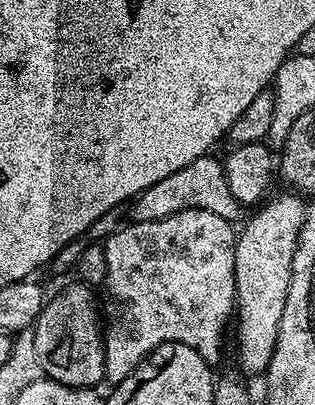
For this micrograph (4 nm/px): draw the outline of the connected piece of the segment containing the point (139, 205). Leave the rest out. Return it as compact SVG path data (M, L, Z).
M211 154L198 157L198 161L190 161L190 165L178 169L178 173L170 173L170 177L158 181L158 185L150 185L150 189L131 200L131 218L138 223L158 221L162 217L170 217L170 213L182 213L186 209L206 209L210 213L218 213L218 217L223 219L239 220L242 205L234 197L234 193L230 193L230 185L226 185L223 162L219 158L212 158Z

